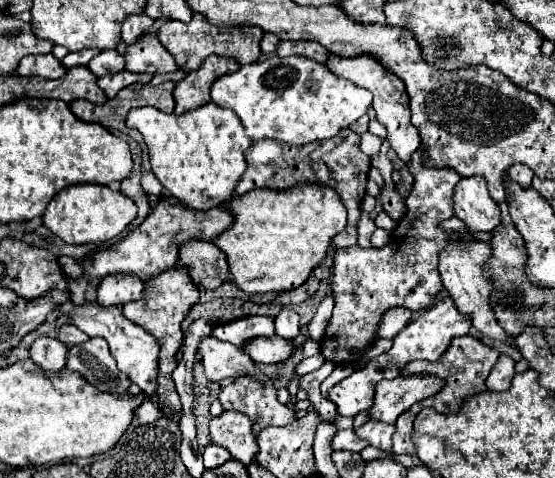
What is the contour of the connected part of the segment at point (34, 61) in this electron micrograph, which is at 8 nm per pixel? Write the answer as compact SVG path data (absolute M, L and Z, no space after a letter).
M52 54L26 56L20 60L16 68L16 74L20 76L40 76L40 78L58 78L62 76L62 72L66 72L66 68L62 68L60 60L54 58Z

